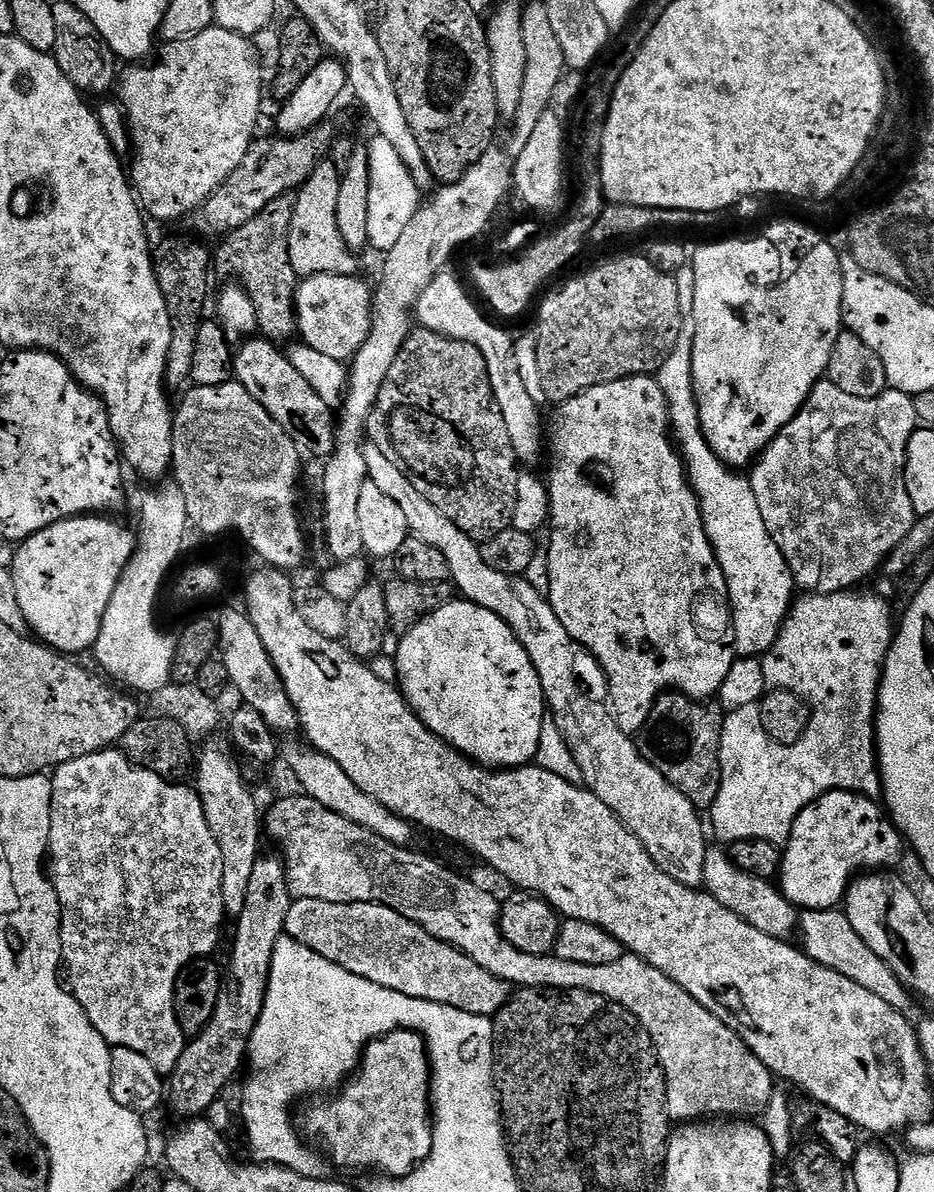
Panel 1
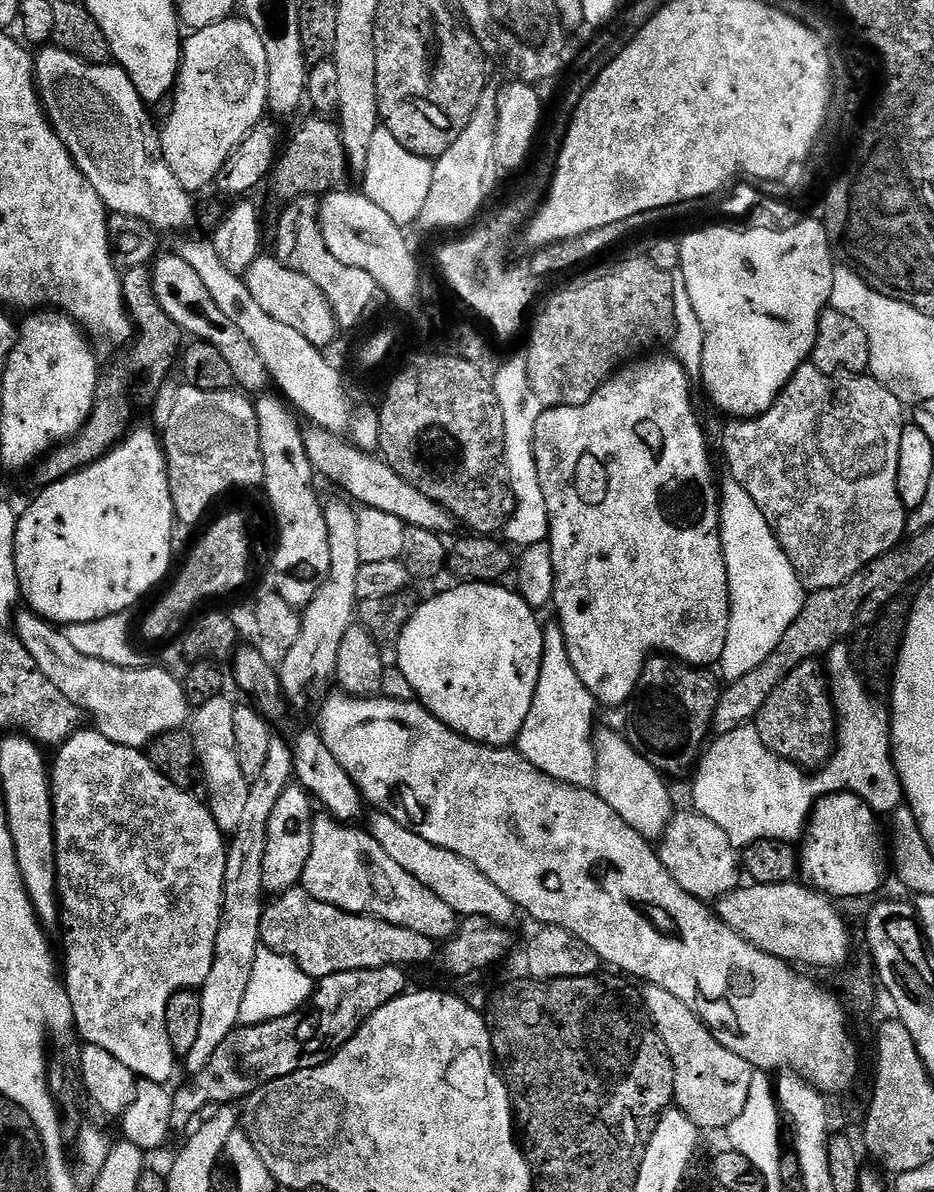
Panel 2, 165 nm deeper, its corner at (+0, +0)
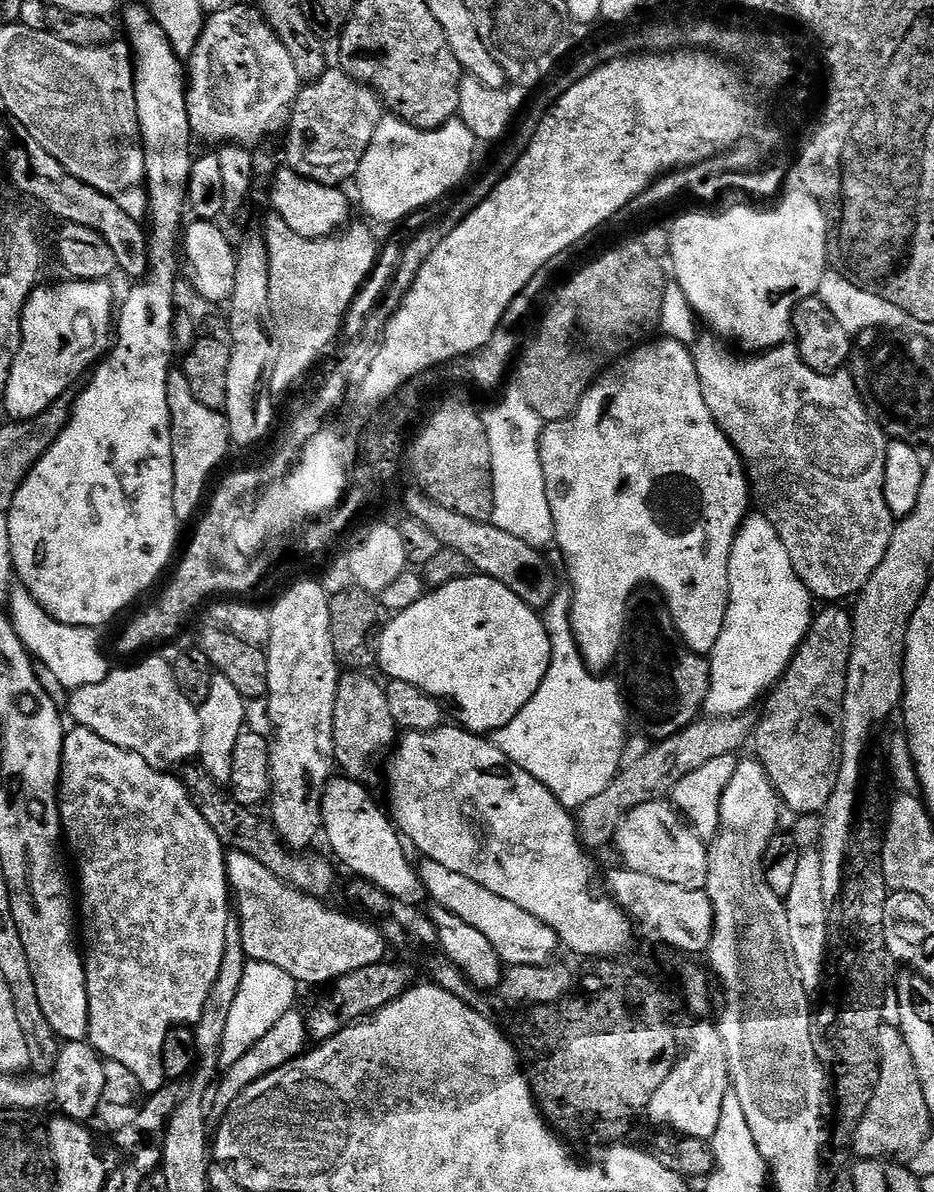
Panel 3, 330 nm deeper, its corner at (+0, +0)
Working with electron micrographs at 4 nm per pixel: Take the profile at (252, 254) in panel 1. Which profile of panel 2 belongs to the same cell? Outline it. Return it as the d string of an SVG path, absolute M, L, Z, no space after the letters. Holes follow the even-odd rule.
M312 118L308 120L292 136L288 145L283 145L274 167L270 172L270 184L276 196L283 202L297 200L300 196L319 197L339 189L344 175L349 175L348 160L345 158L344 147L340 141L339 123L328 118Z

